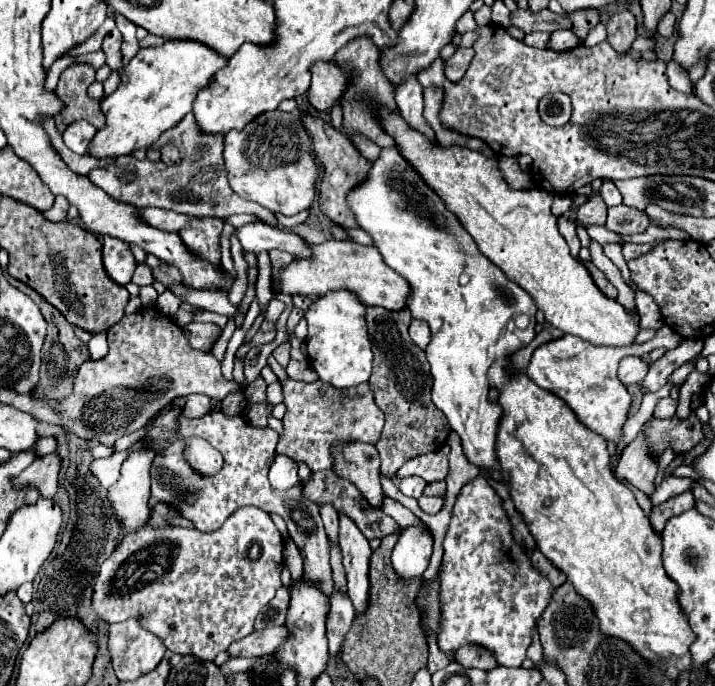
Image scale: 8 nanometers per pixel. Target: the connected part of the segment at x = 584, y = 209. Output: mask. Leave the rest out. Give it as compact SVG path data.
M597 194L593 200L589 200L587 204L583 204L577 212L577 222L587 228L591 224L597 224L597 226L603 226L605 224L605 218L607 218L607 206L605 202L601 200L601 196Z

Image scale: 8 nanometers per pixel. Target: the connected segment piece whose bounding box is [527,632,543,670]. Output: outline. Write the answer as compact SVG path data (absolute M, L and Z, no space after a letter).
M533 632L533 646L529 646L529 650L527 650L527 658L531 658L533 666L539 670L539 664L543 662L543 648L539 644L539 634L537 632Z

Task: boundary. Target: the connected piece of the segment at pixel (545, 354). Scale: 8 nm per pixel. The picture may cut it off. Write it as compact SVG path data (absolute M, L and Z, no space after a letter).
M661 326L651 340L643 344L633 344L624 347L604 347L589 344L581 340L579 336L565 334L563 338L551 340L541 344L531 358L531 364L527 366L527 376L541 386L543 390L553 392L561 400L569 404L569 408L575 412L575 416L595 434L603 436L605 440L617 442L621 436L621 426L627 420L627 410L631 404L631 396L627 394L625 386L617 378L617 366L619 360L625 356L636 355L642 357L657 348L673 350L679 346L681 336L671 330L669 326Z

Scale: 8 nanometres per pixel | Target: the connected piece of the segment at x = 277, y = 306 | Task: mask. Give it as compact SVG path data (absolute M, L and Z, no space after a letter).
M273 298L273 300L269 302L269 306L267 306L267 316L265 316L265 318L267 318L269 322L277 322L283 310L285 310L285 304L283 304L281 300L275 300L275 298Z

